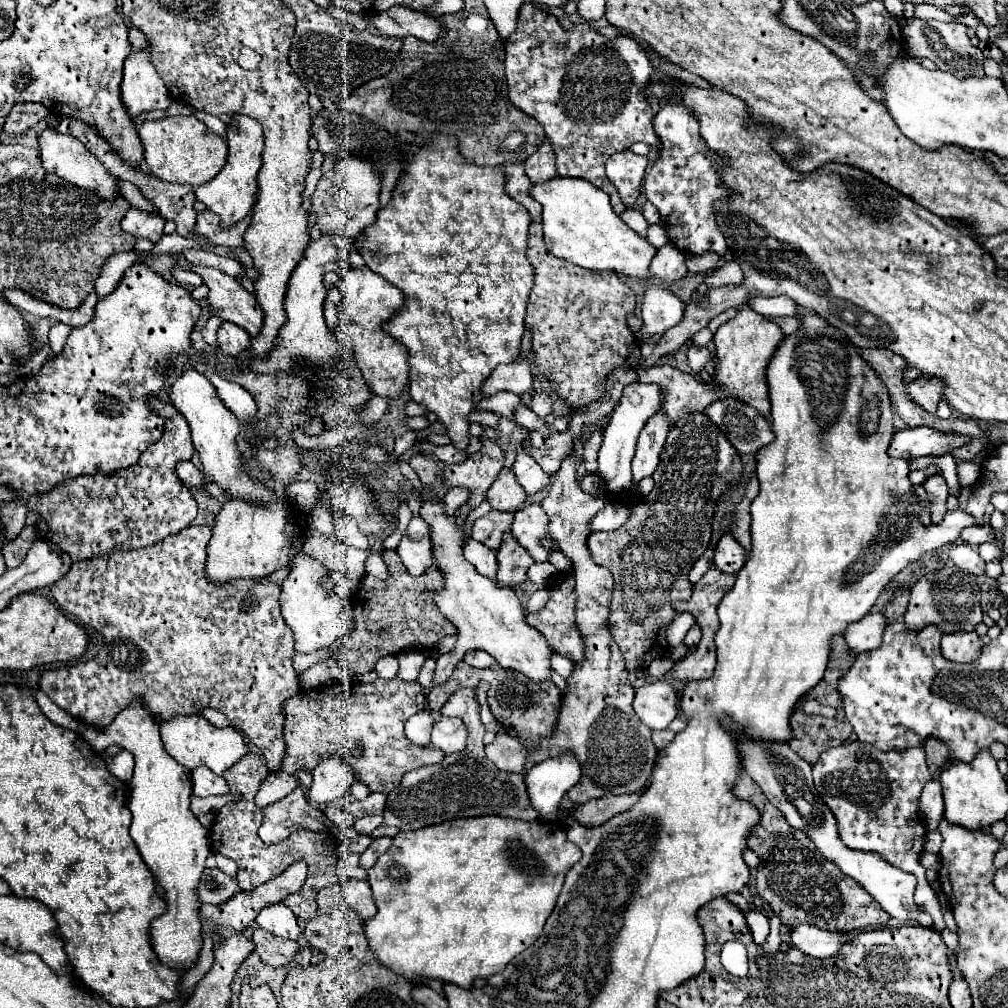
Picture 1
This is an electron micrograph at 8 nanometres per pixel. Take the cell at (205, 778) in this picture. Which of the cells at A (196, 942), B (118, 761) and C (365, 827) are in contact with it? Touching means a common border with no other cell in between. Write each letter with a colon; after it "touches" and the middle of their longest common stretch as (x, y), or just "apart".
A: touches (191, 782)
B: apart
C: apart

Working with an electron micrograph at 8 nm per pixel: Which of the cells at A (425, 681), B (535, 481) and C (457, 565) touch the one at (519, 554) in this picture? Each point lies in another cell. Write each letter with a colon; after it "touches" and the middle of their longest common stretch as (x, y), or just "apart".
A: apart
B: apart
C: touches (503, 585)

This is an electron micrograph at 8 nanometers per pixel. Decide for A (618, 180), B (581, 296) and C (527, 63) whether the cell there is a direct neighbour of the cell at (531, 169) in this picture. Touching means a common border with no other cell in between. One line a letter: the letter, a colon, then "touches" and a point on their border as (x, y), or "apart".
A: apart
B: touches (526, 175)
C: touches (553, 155)

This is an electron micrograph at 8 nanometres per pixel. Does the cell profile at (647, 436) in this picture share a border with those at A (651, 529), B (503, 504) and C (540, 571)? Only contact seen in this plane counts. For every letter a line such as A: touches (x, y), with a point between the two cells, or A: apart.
A: touches (661, 450)
B: apart
C: apart

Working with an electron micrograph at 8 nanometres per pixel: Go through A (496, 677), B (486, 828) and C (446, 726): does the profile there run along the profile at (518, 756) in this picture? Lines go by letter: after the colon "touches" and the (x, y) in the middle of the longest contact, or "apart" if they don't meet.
A: touches (526, 743)
B: apart
C: apart

